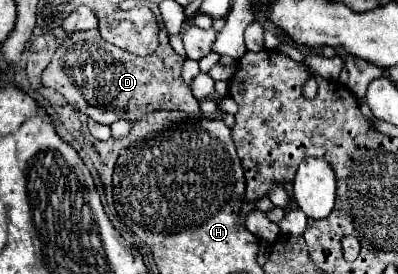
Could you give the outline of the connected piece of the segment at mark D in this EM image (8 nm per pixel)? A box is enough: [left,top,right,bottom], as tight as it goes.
[42,27,200,125]

